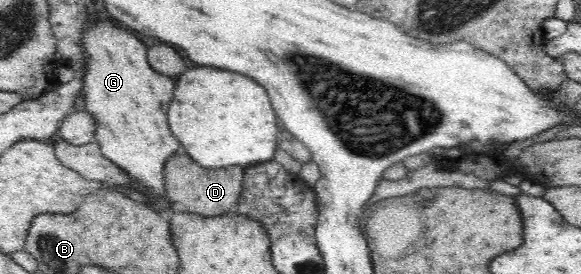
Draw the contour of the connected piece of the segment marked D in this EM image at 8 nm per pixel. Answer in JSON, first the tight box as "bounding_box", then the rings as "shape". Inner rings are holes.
{"bounding_box":[164,153,245,217],"shape":[[[187,153],[168,158],[164,167],[165,199],[185,212],[205,217],[222,216],[237,206],[242,191],[245,168],[240,166],[207,169],[194,162]]]}

